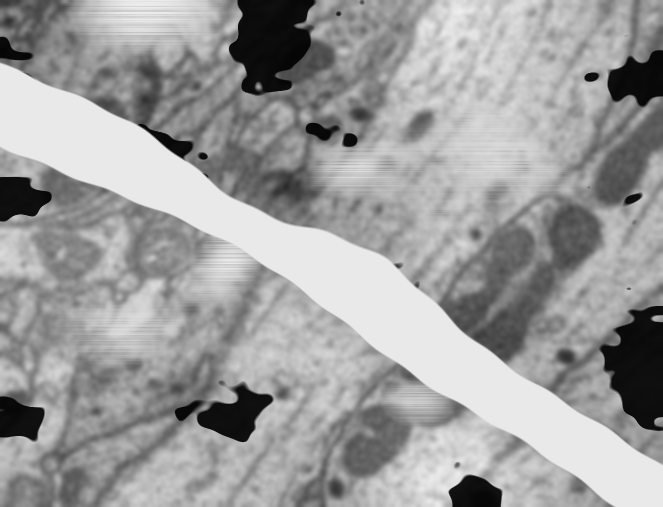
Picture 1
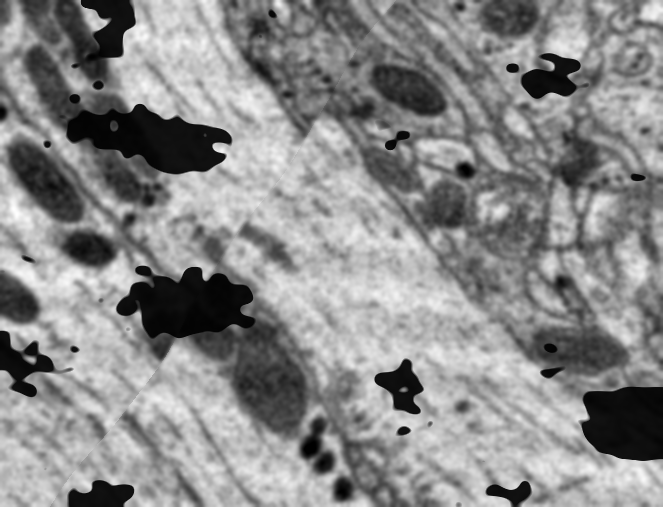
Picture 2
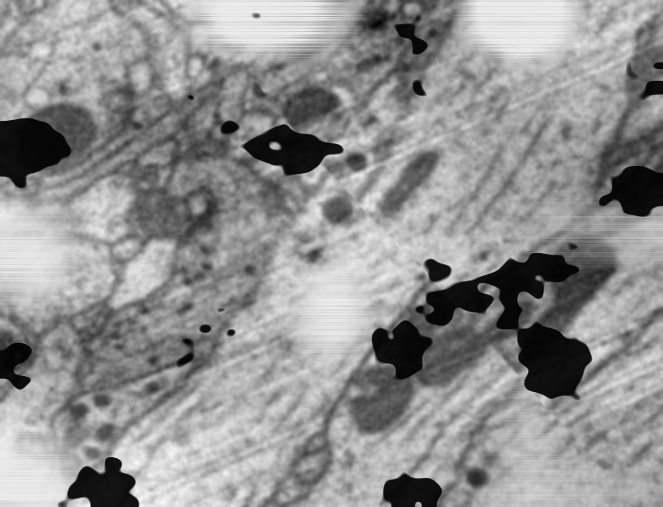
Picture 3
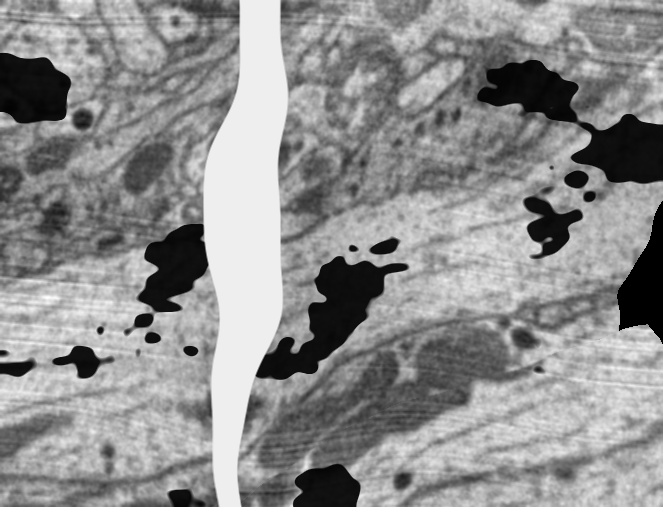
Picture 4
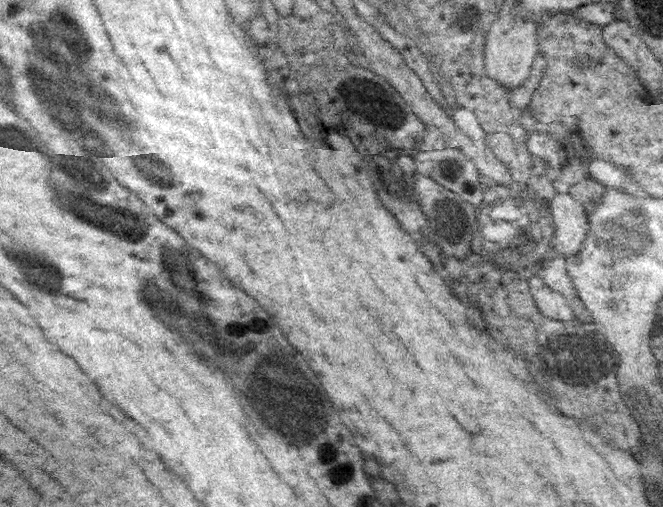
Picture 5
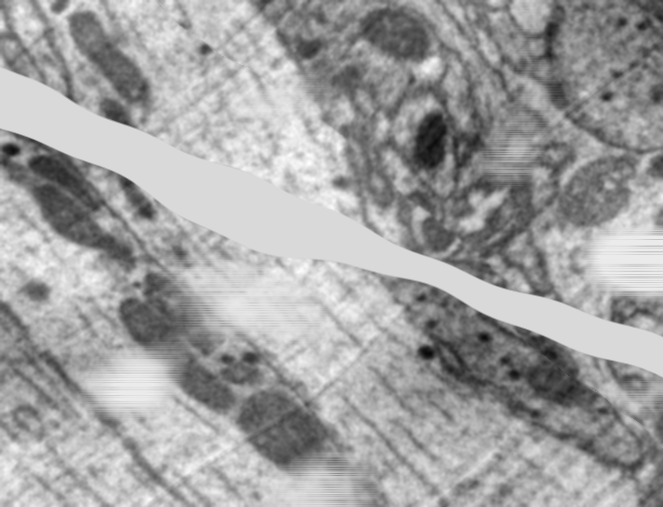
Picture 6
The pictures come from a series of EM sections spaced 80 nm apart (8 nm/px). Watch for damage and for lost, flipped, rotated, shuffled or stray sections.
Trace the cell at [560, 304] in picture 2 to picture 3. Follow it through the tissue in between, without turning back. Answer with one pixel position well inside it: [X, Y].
[152, 267]

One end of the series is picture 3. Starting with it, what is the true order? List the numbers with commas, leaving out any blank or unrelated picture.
3, 1, 4, 6, 5, 2

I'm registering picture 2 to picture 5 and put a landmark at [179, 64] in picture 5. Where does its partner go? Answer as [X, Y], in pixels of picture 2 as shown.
[176, 69]

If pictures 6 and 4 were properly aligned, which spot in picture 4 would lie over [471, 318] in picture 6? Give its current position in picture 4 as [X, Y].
[406, 128]

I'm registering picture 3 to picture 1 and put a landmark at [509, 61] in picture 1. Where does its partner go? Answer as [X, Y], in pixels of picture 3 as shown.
[511, 105]

